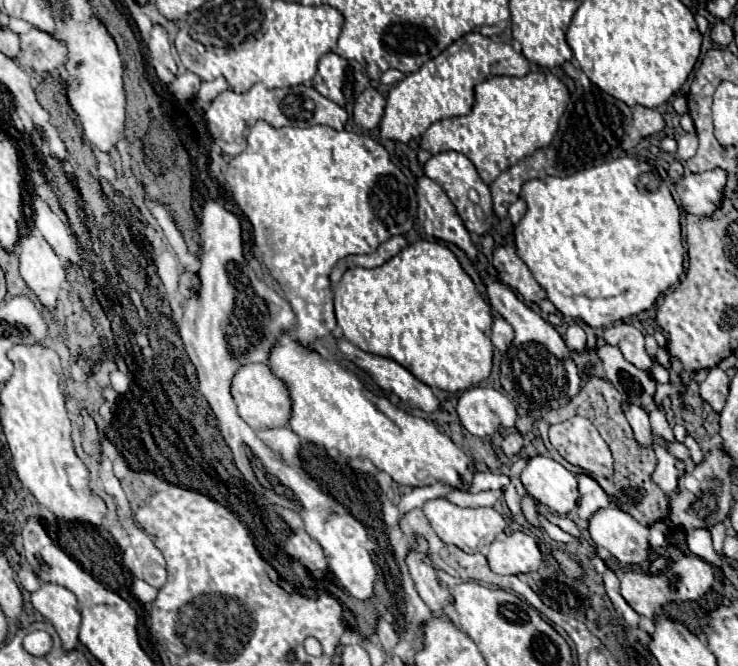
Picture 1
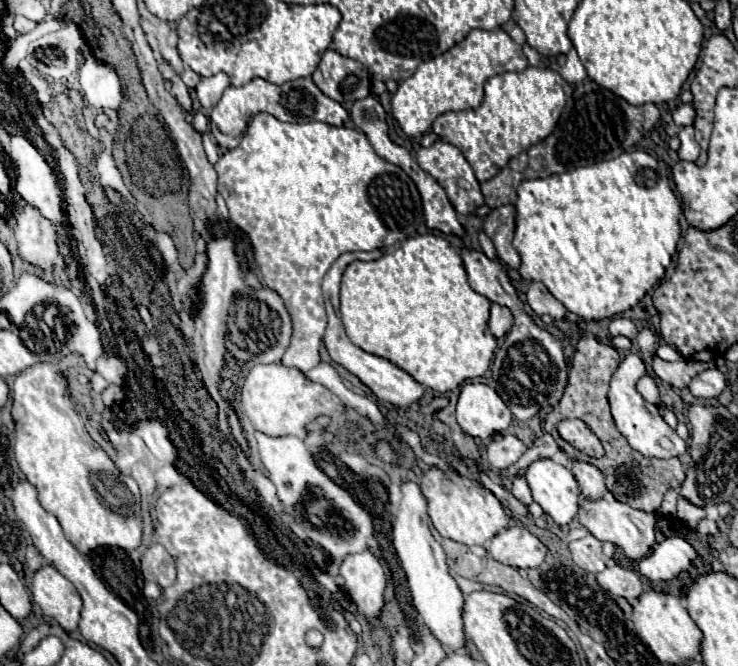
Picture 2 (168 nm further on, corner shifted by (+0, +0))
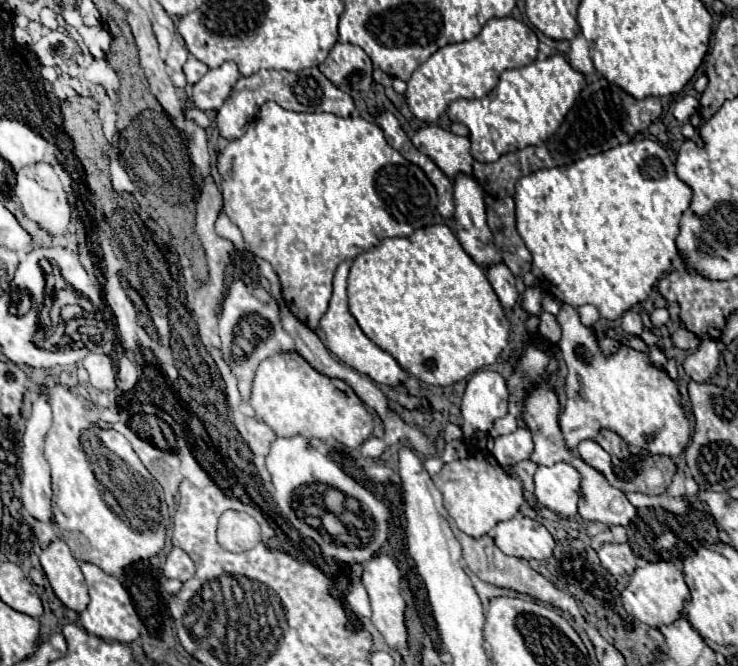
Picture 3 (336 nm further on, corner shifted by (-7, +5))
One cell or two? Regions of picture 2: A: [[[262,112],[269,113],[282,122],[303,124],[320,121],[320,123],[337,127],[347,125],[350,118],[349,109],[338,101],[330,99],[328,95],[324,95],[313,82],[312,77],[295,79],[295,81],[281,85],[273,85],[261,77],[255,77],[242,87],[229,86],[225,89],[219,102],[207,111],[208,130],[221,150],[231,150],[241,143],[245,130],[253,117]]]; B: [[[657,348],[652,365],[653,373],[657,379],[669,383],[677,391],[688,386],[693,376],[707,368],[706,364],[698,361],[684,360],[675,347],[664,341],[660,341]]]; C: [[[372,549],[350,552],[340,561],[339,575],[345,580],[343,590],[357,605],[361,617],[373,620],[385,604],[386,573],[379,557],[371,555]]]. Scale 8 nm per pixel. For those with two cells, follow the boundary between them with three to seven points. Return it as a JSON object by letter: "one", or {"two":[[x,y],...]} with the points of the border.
{"A":"one","B":{"two":[[656,356],[670,361],[683,359]]},"C":"one"}

